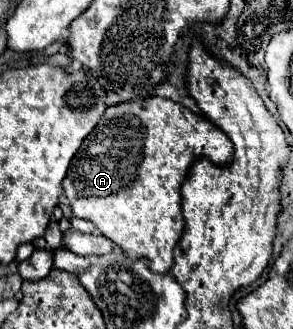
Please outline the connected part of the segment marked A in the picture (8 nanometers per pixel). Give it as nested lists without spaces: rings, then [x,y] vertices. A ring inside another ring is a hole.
[[[151,97],[145,101],[129,101],[109,107],[103,113],[97,127],[87,135],[85,143],[75,153],[63,181],[63,189],[77,217],[91,221],[107,239],[117,243],[129,259],[147,259],[153,273],[165,275],[173,265],[173,247],[183,233],[181,185],[189,175],[191,163],[197,159],[209,159],[215,165],[231,163],[231,139],[209,119],[191,113],[187,107],[171,99]]]

